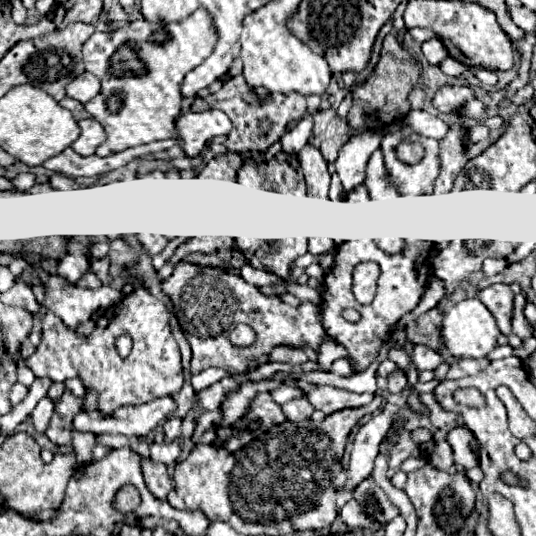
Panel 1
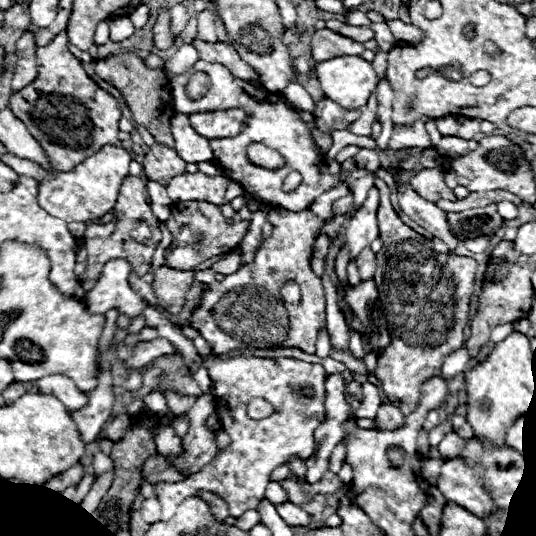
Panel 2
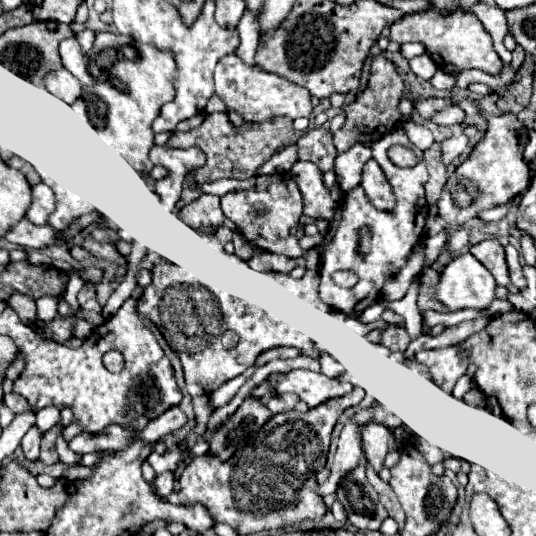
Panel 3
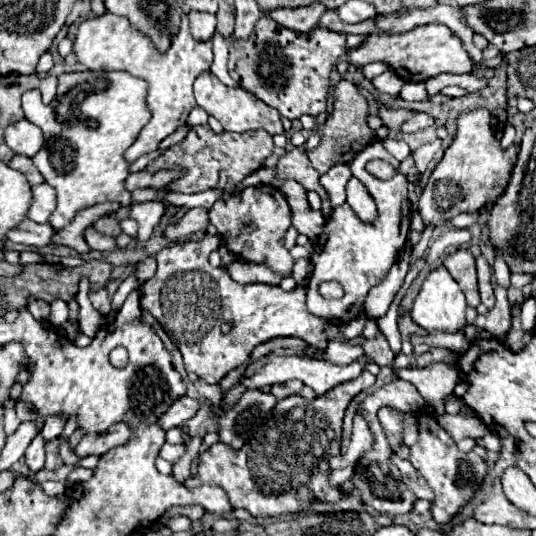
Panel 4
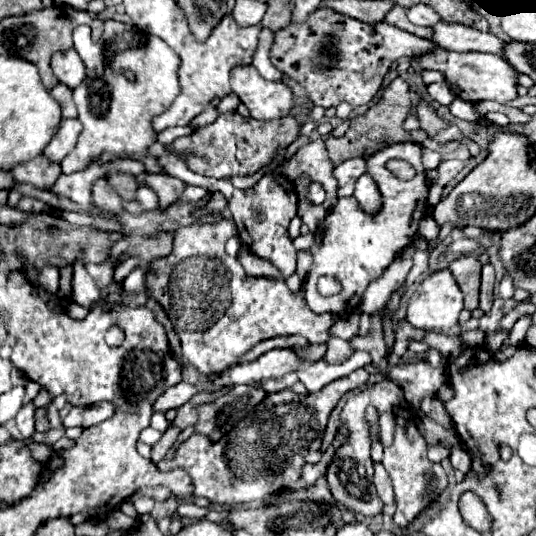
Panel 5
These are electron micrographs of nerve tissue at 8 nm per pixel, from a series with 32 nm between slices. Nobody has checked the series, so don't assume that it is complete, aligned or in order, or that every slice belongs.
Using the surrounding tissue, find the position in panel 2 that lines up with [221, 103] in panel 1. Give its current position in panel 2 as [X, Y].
[100, 257]

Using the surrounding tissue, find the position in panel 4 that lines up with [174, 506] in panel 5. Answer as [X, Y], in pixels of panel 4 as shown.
[210, 521]

